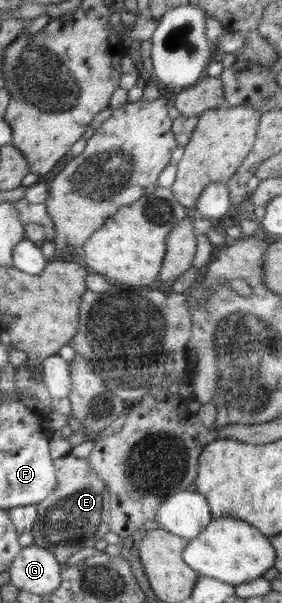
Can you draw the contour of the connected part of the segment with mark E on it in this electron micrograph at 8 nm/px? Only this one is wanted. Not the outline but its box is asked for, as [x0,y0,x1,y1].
[31,454,110,565]

